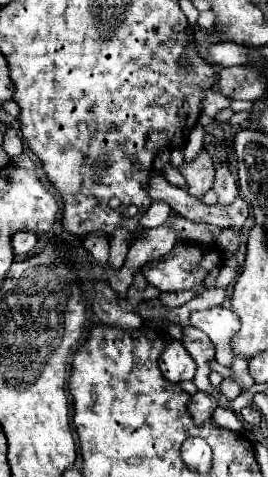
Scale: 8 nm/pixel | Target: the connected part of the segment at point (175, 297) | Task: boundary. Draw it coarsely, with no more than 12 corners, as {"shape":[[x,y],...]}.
{"shape":[[191,291],[183,293],[161,293],[165,309],[181,307],[195,295]]}

